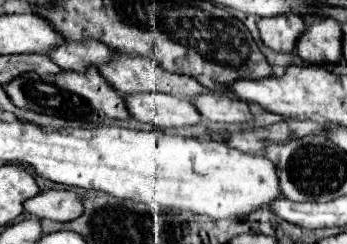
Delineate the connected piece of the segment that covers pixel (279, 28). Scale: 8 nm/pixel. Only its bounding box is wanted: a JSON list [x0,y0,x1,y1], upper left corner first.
[258,16,306,54]

